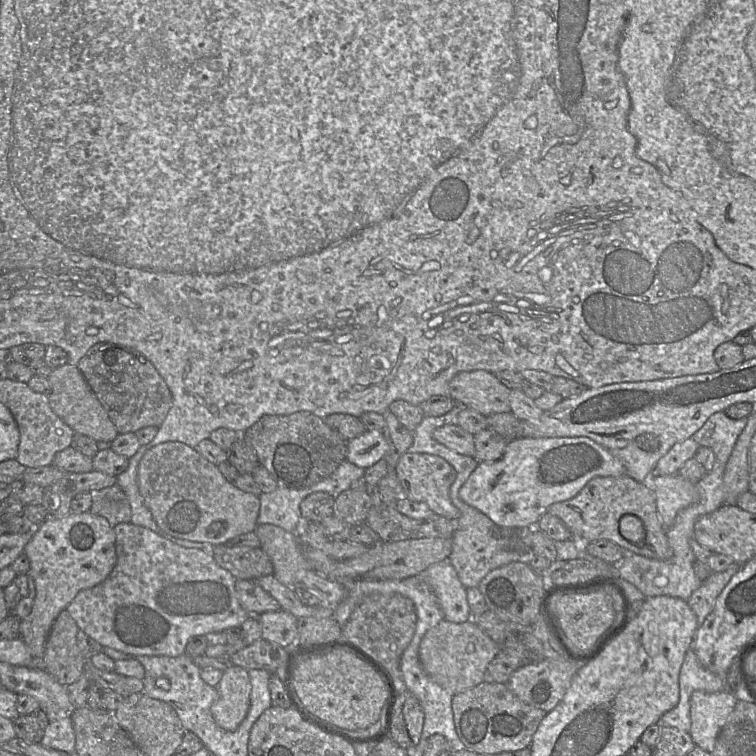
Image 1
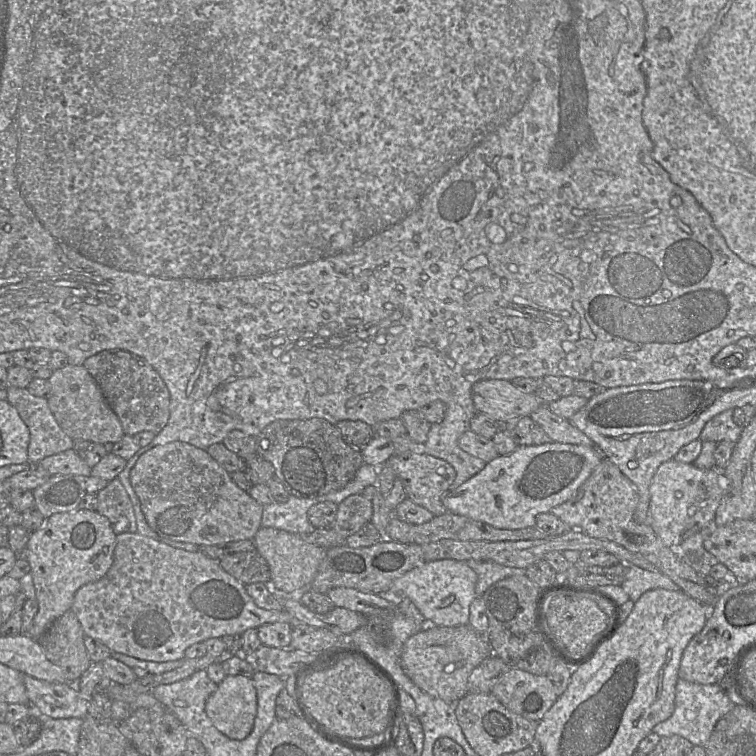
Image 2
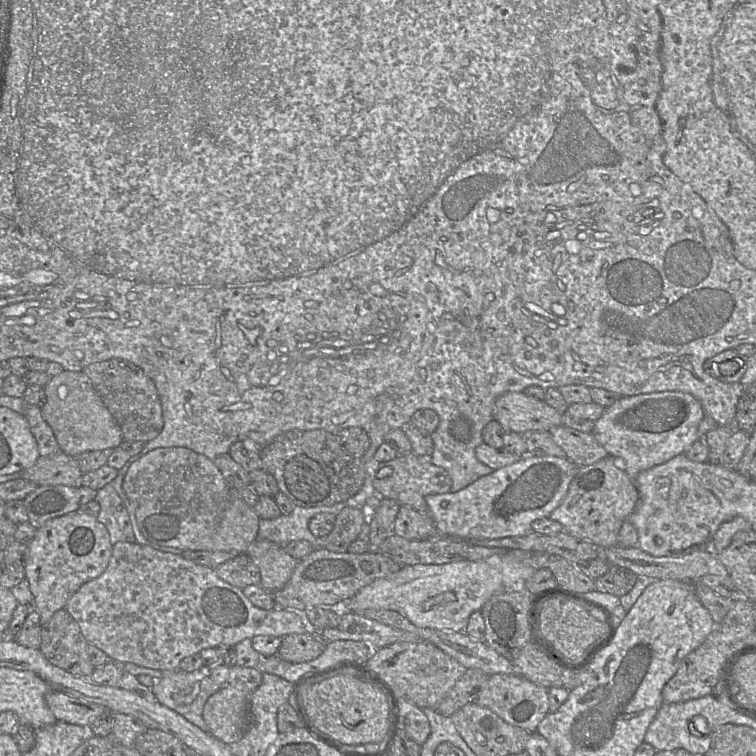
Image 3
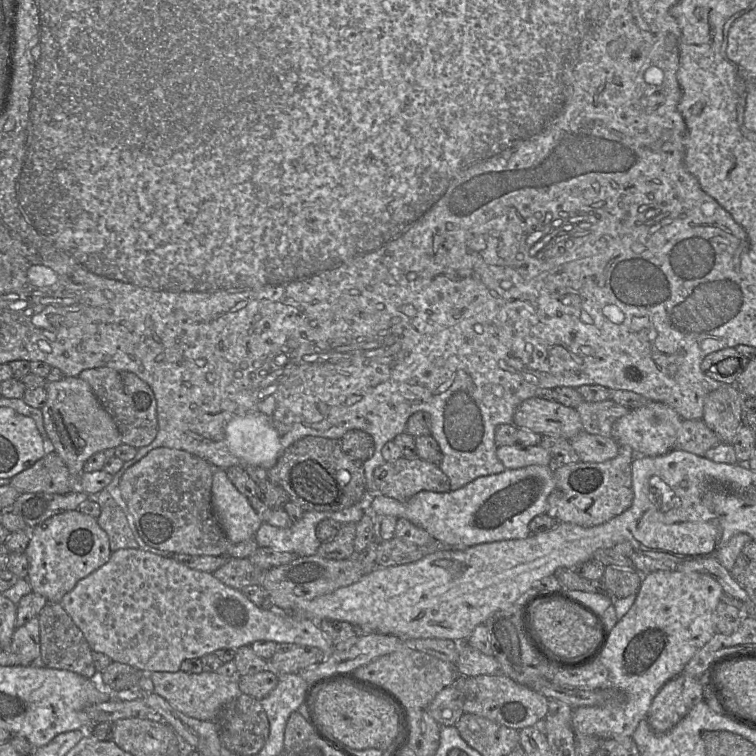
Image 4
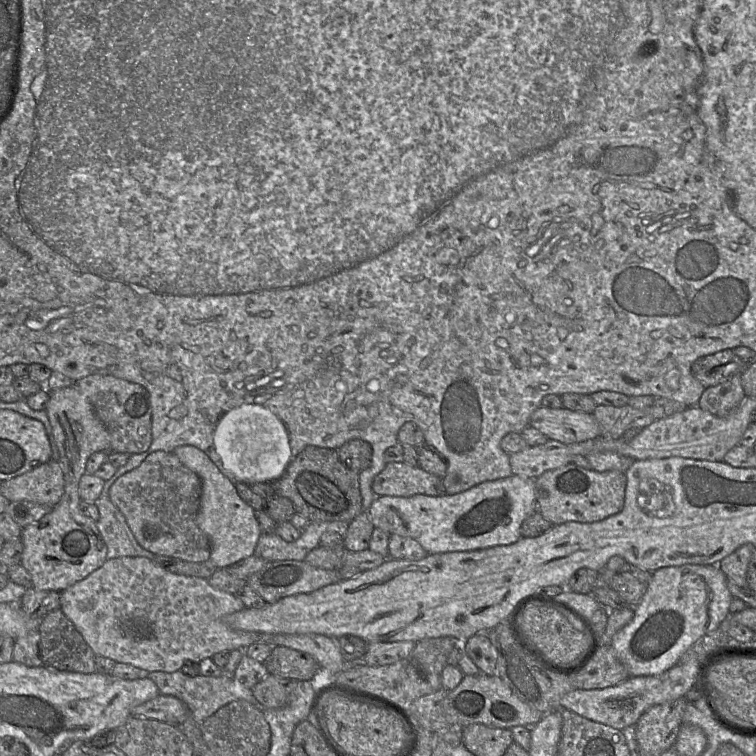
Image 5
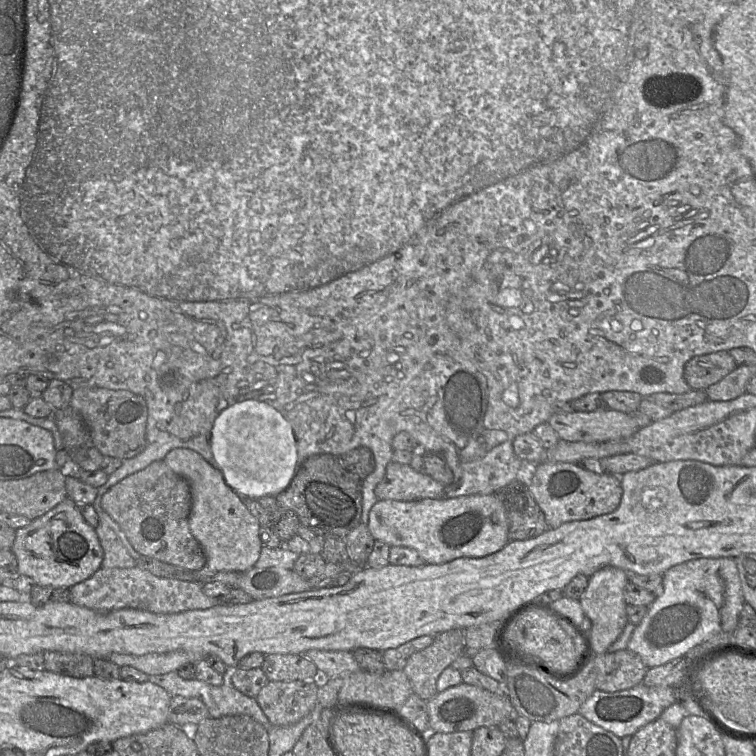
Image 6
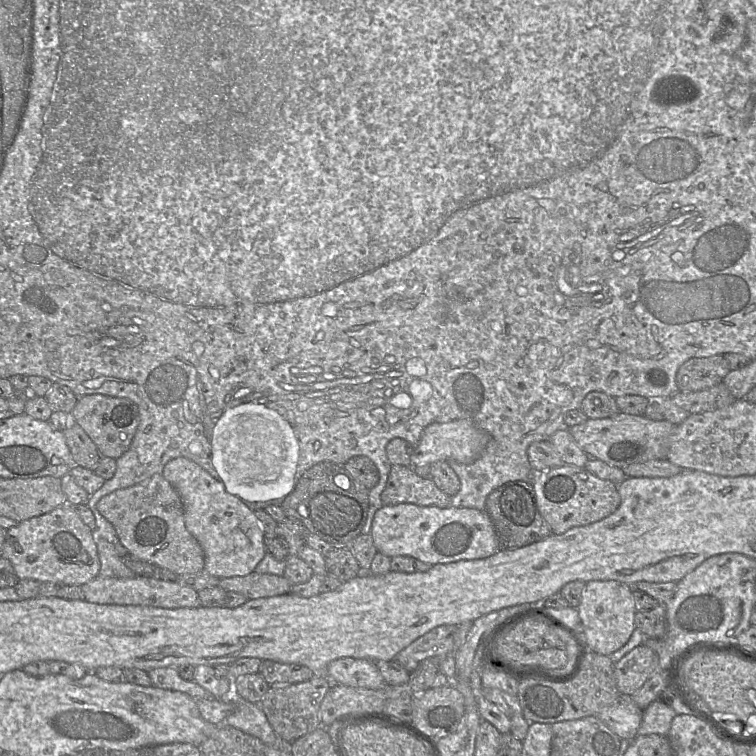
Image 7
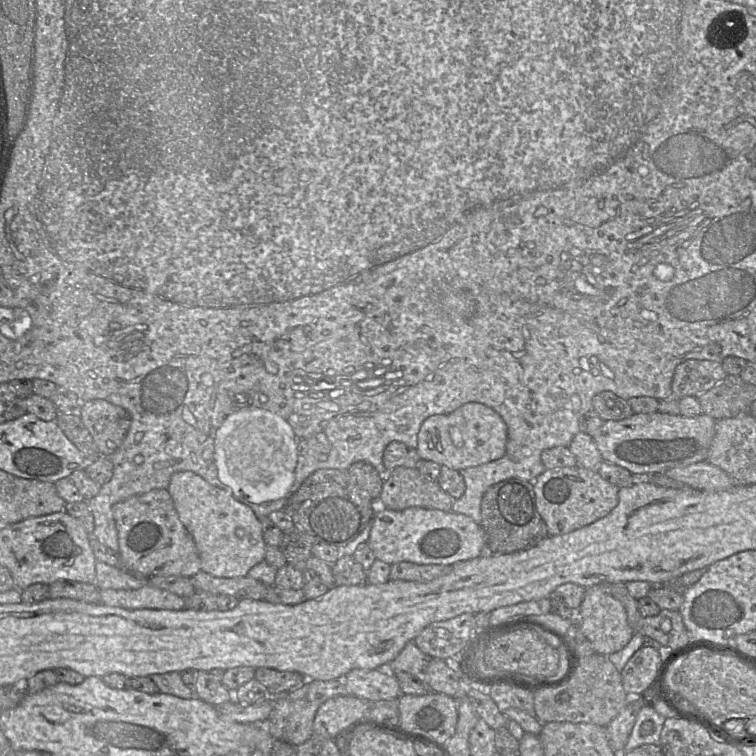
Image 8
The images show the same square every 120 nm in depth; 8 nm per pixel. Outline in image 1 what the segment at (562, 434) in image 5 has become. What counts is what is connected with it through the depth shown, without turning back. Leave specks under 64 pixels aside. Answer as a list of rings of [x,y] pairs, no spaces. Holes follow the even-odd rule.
[[[487,370],[463,371],[450,381],[450,397],[488,417],[510,412],[511,390]]]

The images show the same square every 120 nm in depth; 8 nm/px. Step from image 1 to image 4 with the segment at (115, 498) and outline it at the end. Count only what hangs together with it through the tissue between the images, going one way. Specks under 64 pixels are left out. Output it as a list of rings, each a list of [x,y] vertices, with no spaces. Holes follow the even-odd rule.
[[[104,488],[95,496],[89,496],[89,498],[100,506],[100,515],[97,522],[108,535],[111,552],[119,549],[138,548],[123,510],[108,491]]]

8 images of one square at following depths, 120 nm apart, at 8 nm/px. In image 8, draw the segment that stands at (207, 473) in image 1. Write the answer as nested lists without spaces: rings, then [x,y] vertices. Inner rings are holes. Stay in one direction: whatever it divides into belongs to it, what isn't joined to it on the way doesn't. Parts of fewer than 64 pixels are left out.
[[[154,489],[113,505],[120,567],[133,575],[149,579],[161,576],[192,577],[200,571],[200,556],[195,543],[179,519],[167,489]]]

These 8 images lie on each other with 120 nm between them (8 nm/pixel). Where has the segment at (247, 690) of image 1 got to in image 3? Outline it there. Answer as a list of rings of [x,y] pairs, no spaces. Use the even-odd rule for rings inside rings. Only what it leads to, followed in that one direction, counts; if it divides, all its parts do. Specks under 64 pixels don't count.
[[[225,684],[208,698],[203,718],[215,738],[228,745],[239,741],[250,723],[250,694]]]

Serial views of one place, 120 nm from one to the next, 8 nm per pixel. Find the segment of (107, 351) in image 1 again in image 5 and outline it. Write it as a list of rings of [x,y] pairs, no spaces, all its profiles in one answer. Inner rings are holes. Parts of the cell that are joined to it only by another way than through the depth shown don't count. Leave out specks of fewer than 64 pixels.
[[[93,374],[74,385],[83,393],[109,434],[110,452],[139,454],[152,442],[152,411],[149,392],[141,385],[112,375]]]

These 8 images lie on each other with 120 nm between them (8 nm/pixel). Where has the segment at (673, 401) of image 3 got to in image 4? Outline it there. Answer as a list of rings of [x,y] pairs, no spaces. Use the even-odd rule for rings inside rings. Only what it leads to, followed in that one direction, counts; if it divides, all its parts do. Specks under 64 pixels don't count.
[[[649,401],[640,408],[630,409],[626,415],[618,419],[613,426],[612,438],[621,448],[629,448],[636,455],[665,455],[675,448],[682,420],[672,407],[661,402]]]

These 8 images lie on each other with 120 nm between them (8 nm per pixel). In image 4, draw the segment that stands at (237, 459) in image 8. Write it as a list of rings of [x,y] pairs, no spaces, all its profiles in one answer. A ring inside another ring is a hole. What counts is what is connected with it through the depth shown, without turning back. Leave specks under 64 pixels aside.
[[[263,414],[234,417],[226,426],[225,436],[230,453],[236,456],[242,465],[256,466],[268,470],[277,463],[283,452],[277,429]]]

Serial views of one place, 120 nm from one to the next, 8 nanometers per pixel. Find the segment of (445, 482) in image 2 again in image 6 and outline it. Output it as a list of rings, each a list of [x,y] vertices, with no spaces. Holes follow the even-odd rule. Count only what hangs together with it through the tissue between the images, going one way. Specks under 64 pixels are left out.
[[[389,463],[383,479],[375,488],[375,495],[379,500],[415,501],[420,499],[446,498],[446,486],[424,472],[417,472],[409,465]]]

